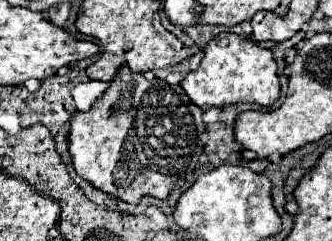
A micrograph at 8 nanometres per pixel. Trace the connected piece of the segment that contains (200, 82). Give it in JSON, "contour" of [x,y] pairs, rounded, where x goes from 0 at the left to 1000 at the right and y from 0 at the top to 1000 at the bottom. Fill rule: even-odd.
{"contour":[[[666,137],[660,154],[630,170],[599,286],[563,303],[545,336],[545,361],[605,452],[678,444],[708,427],[774,427],[786,444],[810,444],[846,394],[834,253],[822,220],[708,137]]]}

